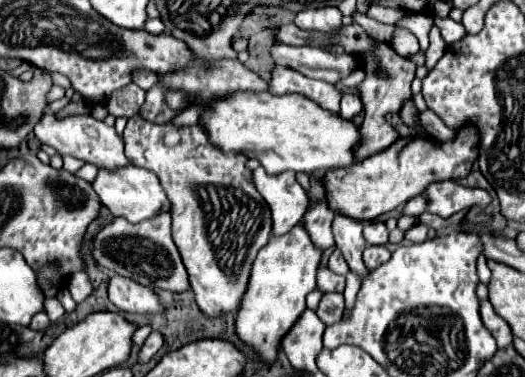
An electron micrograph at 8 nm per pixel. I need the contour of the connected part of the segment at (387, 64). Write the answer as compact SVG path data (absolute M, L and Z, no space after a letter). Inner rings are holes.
M377 43L377 51L375 53L377 53L379 61L365 59L363 69L367 71L367 77L359 85L361 101L363 101L363 107L365 107L365 119L361 123L361 135L365 137L365 145L361 145L361 157L369 157L369 155L375 155L375 153L381 153L381 149L387 149L389 145L393 145L393 141L399 139L399 133L385 121L385 113L399 111L399 107L405 103L405 99L411 97L411 81L415 77L415 63L411 63L409 59L399 57L389 45ZM377 69L387 71L389 79L375 77Z

